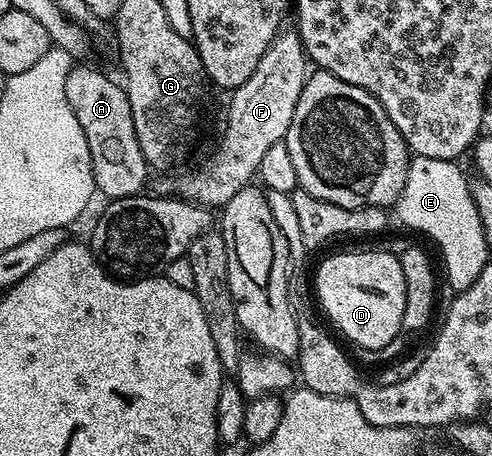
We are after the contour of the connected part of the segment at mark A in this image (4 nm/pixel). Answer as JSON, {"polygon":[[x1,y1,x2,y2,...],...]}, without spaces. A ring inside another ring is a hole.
{"polygon":[[79,64,68,69,66,102,70,102,70,110,74,110,74,118,78,118,82,134,86,134,86,146,90,146,96,192,112,200,141,195,145,191,144,183,148,180,150,166,134,134,134,114,130,114,128,93,106,73]]}

